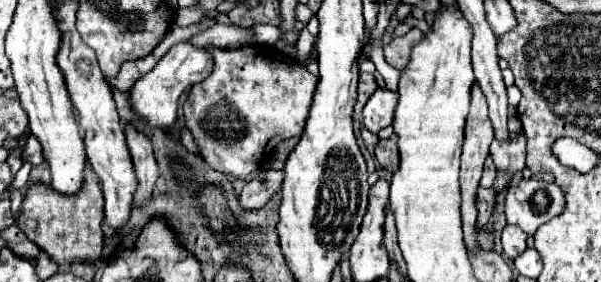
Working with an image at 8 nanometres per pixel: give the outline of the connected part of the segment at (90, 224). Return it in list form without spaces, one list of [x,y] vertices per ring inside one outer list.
[[[86,164],[86,178],[84,186],[78,194],[64,196],[48,186],[32,186],[20,208],[20,216],[16,220],[18,228],[42,250],[46,250],[54,262],[60,266],[70,266],[72,262],[94,262],[102,254],[104,246],[104,232],[102,232],[102,218],[104,218],[104,198],[100,190],[98,176]]]

